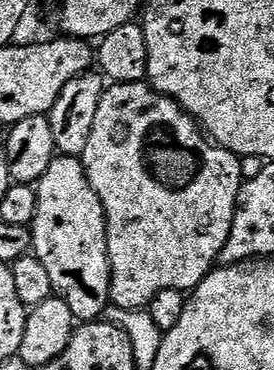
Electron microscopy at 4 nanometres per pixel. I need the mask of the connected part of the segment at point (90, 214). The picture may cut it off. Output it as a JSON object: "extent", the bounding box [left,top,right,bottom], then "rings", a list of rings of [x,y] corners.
{"extent":[31,154,110,322],"rings":[[[56,154],[49,168],[35,185],[37,208],[31,223],[31,251],[50,274],[52,291],[59,299],[70,306],[73,317],[80,322],[96,322],[107,308],[110,308],[110,264],[106,250],[106,218],[102,210],[102,202],[98,194],[94,194],[94,186],[86,178],[83,163],[75,156]]]}

